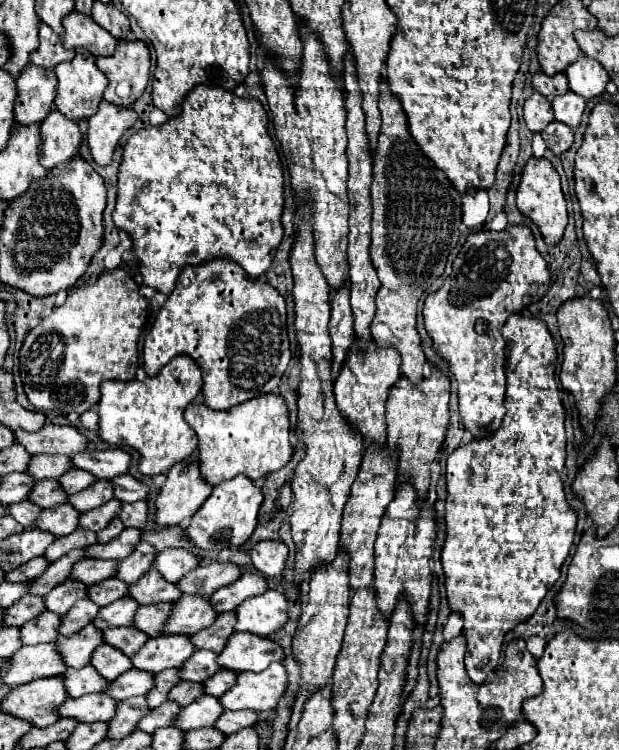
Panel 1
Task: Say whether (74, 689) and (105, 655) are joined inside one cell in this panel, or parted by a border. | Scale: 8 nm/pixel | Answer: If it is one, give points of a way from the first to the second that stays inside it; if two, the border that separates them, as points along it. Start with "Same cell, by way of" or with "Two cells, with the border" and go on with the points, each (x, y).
Two cells, with the border (90, 664), (97, 670), (97, 673), (101, 674), (101, 677), (104, 677), (105, 679), (107, 679), (107, 681), (110, 682)

